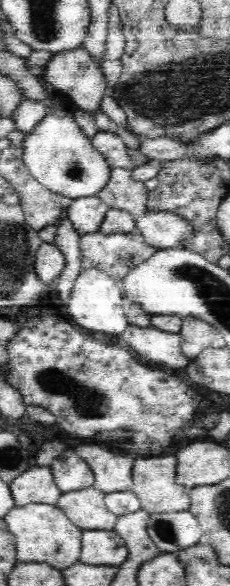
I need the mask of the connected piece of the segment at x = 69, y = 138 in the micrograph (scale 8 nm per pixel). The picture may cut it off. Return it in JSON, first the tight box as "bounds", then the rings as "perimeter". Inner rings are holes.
{"bounds":[23,76,111,199],"perimeter":[[[38,76],[40,82],[49,92],[50,106],[42,120],[25,136],[23,140],[23,161],[30,174],[56,194],[63,197],[79,199],[94,196],[110,178],[111,166],[91,143],[90,137],[82,132],[74,118],[74,105],[62,91],[53,84],[44,82],[43,76]]]}

